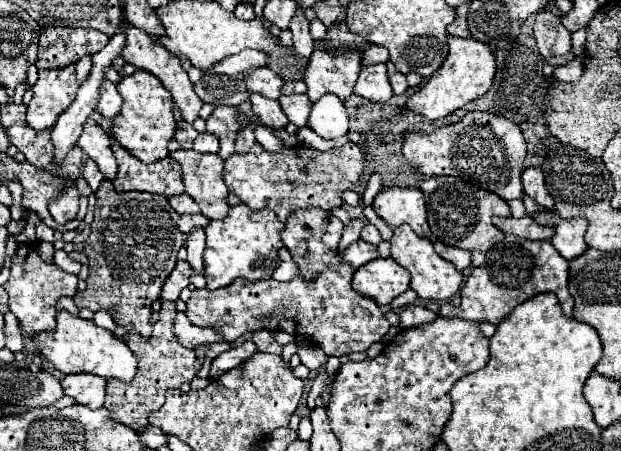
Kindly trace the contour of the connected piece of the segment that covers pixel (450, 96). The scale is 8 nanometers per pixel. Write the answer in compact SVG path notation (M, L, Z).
M448 36L448 46L450 46L450 54L448 54L446 62L440 66L440 70L436 70L436 74L432 74L430 82L422 90L414 92L406 102L408 110L424 116L426 120L440 120L440 118L456 112L464 104L484 96L492 86L496 62L494 62L494 54L490 52L490 48L486 44L476 42L472 38Z

